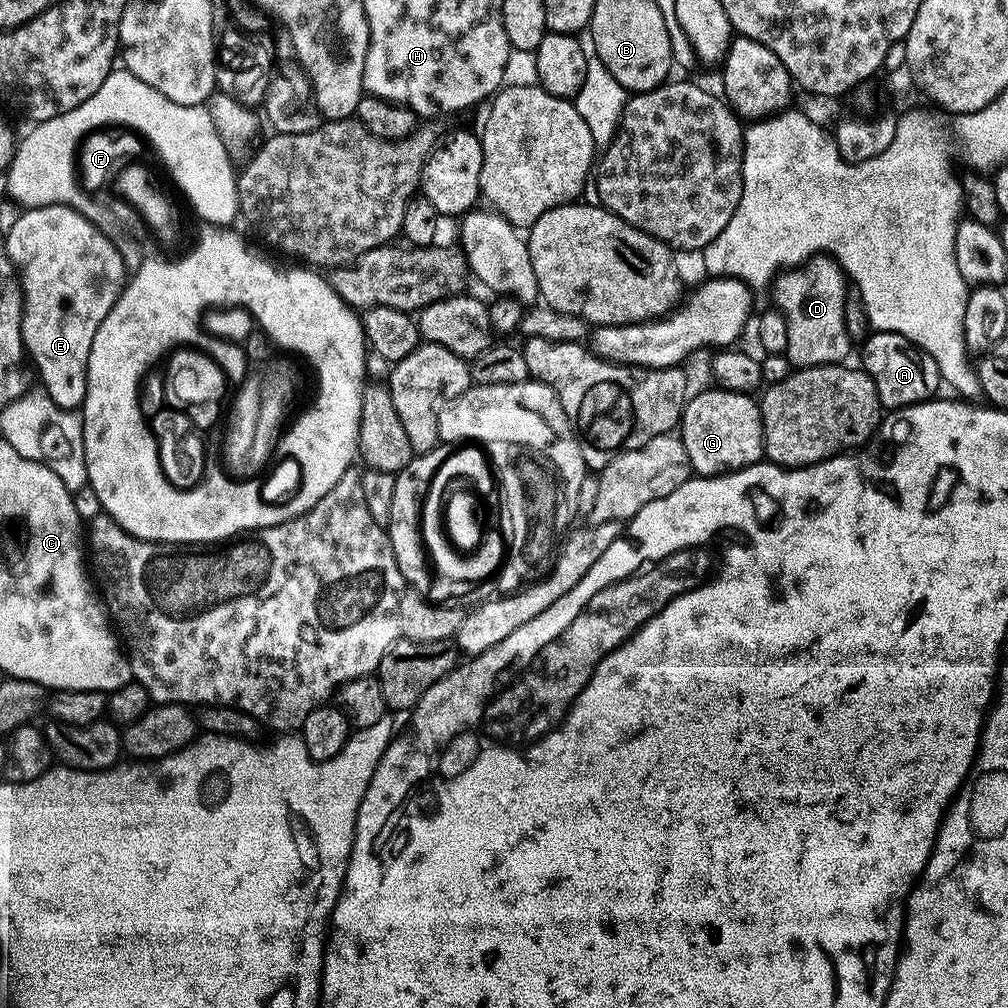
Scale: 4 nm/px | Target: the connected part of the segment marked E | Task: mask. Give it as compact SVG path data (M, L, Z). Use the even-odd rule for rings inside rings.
M51 204L50 206L42 206L41 208L29 208L27 210L21 211L21 216L17 218L16 221L13 222L12 225L8 228L8 237L6 237L6 243L8 245L8 257L12 260L12 263L16 265L18 269L18 275L20 278L21 285L24 289L24 317L22 318L22 338L24 339L24 351L30 357L31 363L34 365L36 363L36 368L40 371L40 380L42 383L43 391L47 392L48 397L52 399L52 401L58 406L62 406L63 408L69 410L76 410L83 405L84 395L86 394L86 378L88 377L88 359L90 358L90 350L94 346L94 334L98 334L98 326L102 326L102 318L106 318L106 314L110 314L110 310L114 306L114 302L118 302L118 298L120 297L121 292L124 291L124 286L126 283L126 269L124 267L124 259L122 258L122 254L119 249L116 248L116 241L109 233L105 231L105 229L97 228L95 224L92 224L91 221L87 220L85 216L82 215L78 210L74 210L70 206L66 206L65 204Z

